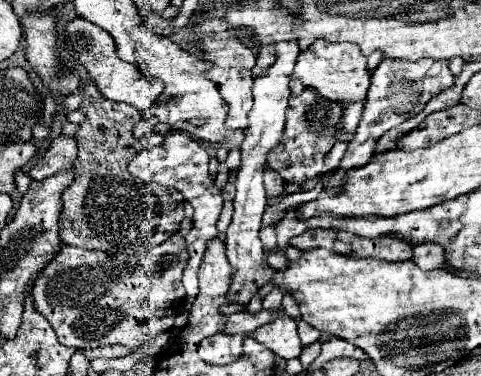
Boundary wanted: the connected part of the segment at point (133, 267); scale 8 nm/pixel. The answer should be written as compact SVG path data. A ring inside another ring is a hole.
M177 232L177 236L171 236L171 240L163 242L159 248L153 248L145 254L139 254L139 256L109 256L105 252L97 252L97 250L85 250L85 248L77 248L77 246L65 246L47 266L45 270L39 274L39 278L35 280L35 286L33 286L33 304L37 308L39 314L43 314L51 328L55 330L57 334L57 340L63 344L63 346L71 346L71 348L77 348L77 350L83 350L83 348L97 348L97 346L109 346L109 344L121 344L133 352L137 352L141 348L143 342L155 342L155 338L163 332L169 332L173 328L173 318L181 312L181 304L185 300L185 288L181 284L181 274L183 274L183 268L187 264L187 250L185 250L185 238Z

